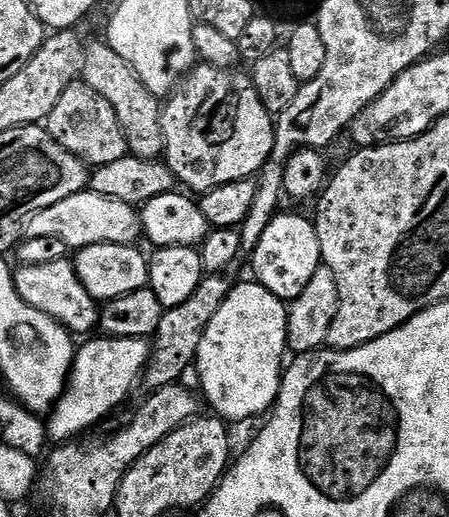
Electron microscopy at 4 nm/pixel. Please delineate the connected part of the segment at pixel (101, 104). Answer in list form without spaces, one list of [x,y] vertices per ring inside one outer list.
[[[84,81],[73,83],[63,92],[63,97],[59,97],[55,109],[51,109],[49,114],[47,130],[67,153],[93,169],[111,165],[111,161],[119,161],[129,154],[127,137],[123,133],[123,125],[119,125],[119,117],[115,117],[115,109],[111,109],[109,102],[99,97],[99,93]]]

